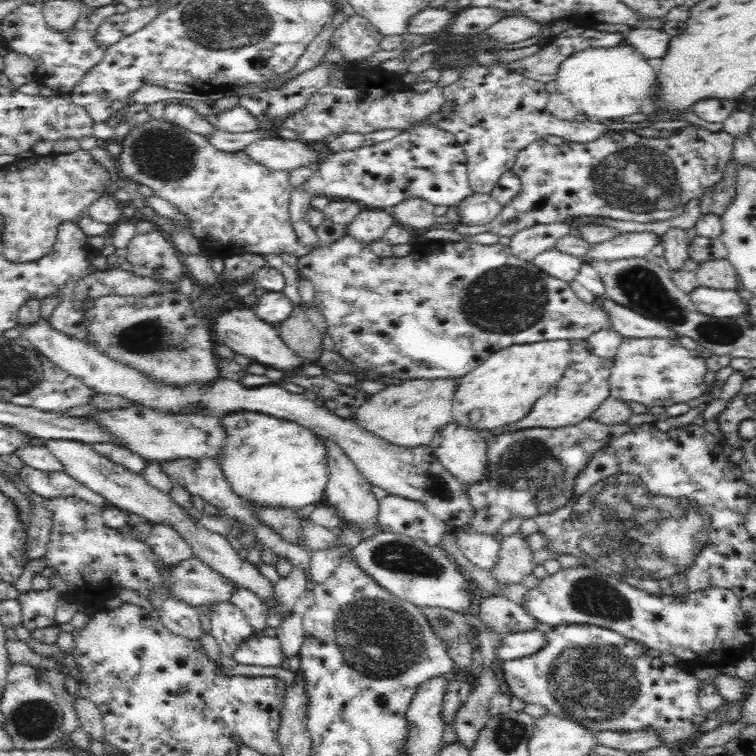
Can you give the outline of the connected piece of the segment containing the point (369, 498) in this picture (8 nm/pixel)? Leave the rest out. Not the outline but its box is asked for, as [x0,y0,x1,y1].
[323,440,382,539]

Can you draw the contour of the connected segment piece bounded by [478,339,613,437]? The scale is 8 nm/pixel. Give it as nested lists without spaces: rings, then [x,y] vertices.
[[[582,339],[570,341],[570,357],[564,374],[544,396],[541,396],[533,409],[523,419],[491,431],[478,430],[485,436],[497,436],[504,432],[514,432],[524,428],[562,428],[586,420],[609,397],[609,376],[613,359],[600,358],[587,351]]]

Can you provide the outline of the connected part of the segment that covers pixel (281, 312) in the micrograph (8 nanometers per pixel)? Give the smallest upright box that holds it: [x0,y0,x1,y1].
[252,292,294,326]

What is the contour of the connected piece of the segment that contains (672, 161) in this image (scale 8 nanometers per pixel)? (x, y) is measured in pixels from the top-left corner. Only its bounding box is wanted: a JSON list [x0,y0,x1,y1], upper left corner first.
[451,125,734,237]

